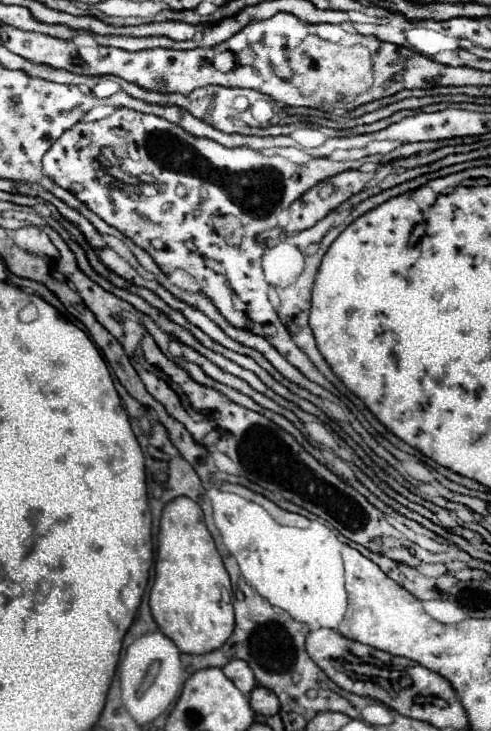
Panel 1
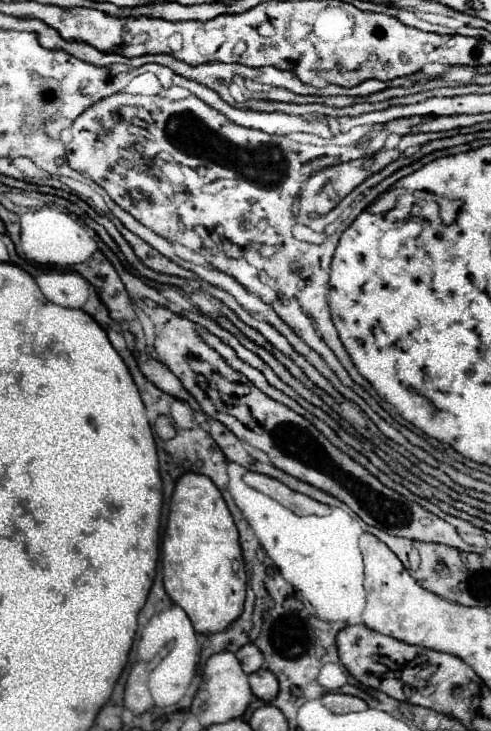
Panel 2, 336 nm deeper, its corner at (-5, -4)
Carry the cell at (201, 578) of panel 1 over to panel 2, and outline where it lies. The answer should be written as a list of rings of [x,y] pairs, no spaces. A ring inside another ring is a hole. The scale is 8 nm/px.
[[[186,473],[176,483],[172,505],[170,505],[168,527],[162,541],[162,573],[164,573],[164,589],[168,597],[186,611],[196,633],[202,635],[222,633],[242,615],[244,597],[246,597],[246,573],[244,573],[242,551],[238,543],[238,531],[220,491],[206,475]],[[234,561],[240,561],[240,571],[236,571]]]

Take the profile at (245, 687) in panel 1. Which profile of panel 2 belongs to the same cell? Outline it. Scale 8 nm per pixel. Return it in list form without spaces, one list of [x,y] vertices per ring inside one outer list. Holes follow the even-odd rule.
[[[252,643],[240,647],[240,649],[236,651],[236,657],[238,657],[238,661],[240,661],[240,665],[242,665],[242,671],[244,671],[246,675],[256,673],[256,671],[264,665],[264,657],[262,657],[260,649],[258,649],[256,645],[252,645]]]

